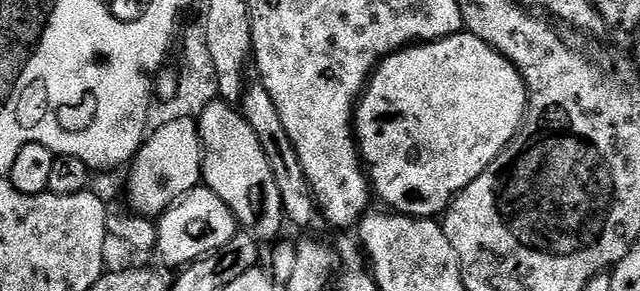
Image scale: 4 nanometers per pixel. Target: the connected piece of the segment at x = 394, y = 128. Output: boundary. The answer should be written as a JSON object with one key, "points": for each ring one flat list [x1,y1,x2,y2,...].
{"points":[[459,33,450,35,446,39,423,41,395,51,387,59,383,59,373,75,370,76,366,90,362,92,354,113,354,133,362,162,368,172,373,194,377,198,379,195,387,203,385,206,391,212,400,215,411,215,414,219,432,219,441,216,449,207,450,202,458,196,458,192,463,191,468,185,472,185,472,181,476,181,476,177,480,177,480,173,484,173,484,169,488,169,488,165,492,165,492,161,496,161,498,154,520,134,527,110,528,92,522,74,502,54,492,50,487,43,480,41,475,35]]}

